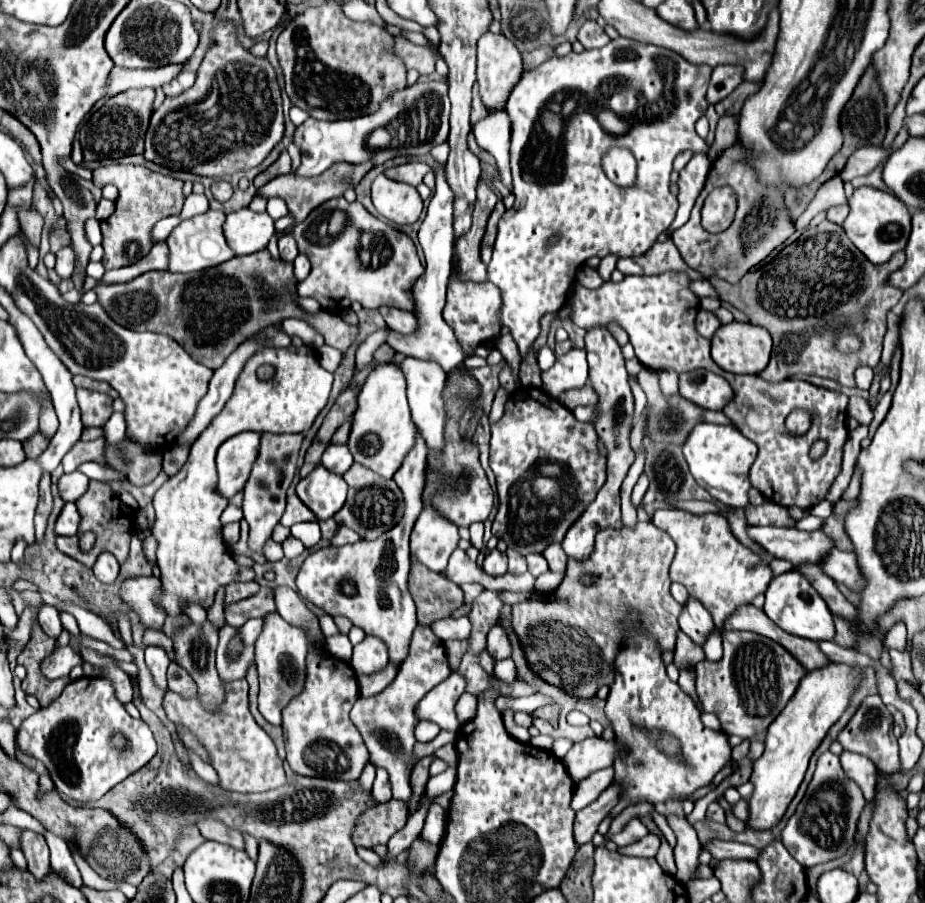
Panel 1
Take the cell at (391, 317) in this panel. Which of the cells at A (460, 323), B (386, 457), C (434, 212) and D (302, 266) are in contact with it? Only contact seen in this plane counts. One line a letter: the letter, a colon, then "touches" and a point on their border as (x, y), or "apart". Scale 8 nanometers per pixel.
A: apart
B: apart
C: touches (409, 334)
D: apart

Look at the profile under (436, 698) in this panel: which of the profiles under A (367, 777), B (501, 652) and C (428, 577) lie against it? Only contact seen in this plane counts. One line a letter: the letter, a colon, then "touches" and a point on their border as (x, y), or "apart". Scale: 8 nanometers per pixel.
A: apart
B: apart
C: apart

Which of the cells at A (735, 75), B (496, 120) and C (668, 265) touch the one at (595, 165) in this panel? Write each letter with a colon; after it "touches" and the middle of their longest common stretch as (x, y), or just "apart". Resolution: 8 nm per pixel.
A: touches (707, 87)
B: touches (508, 147)
C: touches (638, 255)

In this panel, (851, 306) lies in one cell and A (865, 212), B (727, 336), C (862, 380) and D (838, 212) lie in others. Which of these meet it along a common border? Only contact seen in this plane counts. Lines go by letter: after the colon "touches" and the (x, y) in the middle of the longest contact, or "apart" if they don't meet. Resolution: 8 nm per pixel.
A: touches (863, 253)
B: touches (771, 339)
C: touches (855, 370)
D: touches (833, 221)

